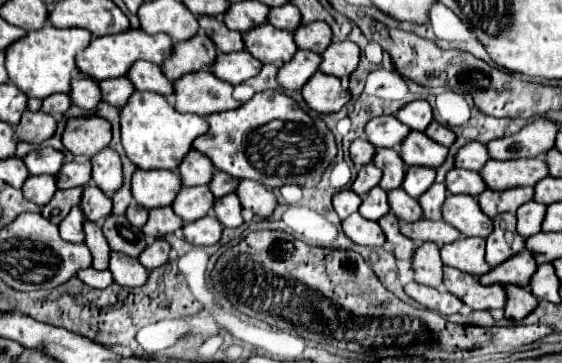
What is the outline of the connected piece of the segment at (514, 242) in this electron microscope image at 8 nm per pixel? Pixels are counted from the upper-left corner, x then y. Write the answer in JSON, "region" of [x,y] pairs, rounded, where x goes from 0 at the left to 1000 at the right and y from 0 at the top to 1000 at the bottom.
{"region":[[[890,587],[886,598],[879,598],[879,636],[865,658],[865,725],[872,736],[883,736],[929,686],[932,658],[918,642],[918,592]]]}

